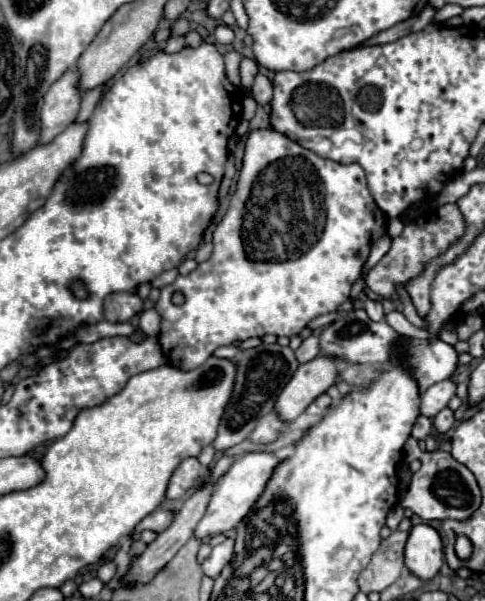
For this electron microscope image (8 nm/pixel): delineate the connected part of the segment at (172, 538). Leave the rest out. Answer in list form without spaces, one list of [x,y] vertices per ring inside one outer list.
[[[225,455],[217,459],[217,463],[213,465],[209,483],[207,483],[203,489],[193,491],[191,497],[183,503],[183,507],[175,513],[173,523],[171,523],[163,533],[159,533],[159,537],[157,537],[151,545],[147,545],[147,549],[145,549],[145,553],[143,553],[141,557],[133,559],[133,571],[125,577],[125,583],[135,583],[135,581],[143,583],[143,581],[151,581],[151,577],[153,577],[155,573],[159,573],[159,569],[163,569],[163,565],[167,565],[167,561],[171,561],[171,557],[189,541],[189,537],[193,535],[195,525],[199,523],[199,517],[203,517],[203,513],[205,513],[205,509],[207,509],[207,497],[211,495],[211,485],[213,485],[213,481],[215,481],[215,477],[219,477],[219,473],[225,473],[225,471],[231,467],[231,463],[233,463],[233,459],[231,459],[231,457],[225,457]]]

